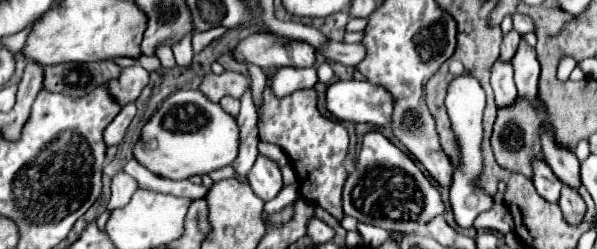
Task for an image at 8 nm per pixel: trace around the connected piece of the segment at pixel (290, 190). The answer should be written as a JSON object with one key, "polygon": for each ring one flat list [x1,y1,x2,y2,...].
{"polygon":[[297,183,293,185,287,185,275,199,267,201,265,203,265,213,275,213,275,211,281,211,283,207,287,207,291,201,295,201,299,197,299,189,297,189]]}

